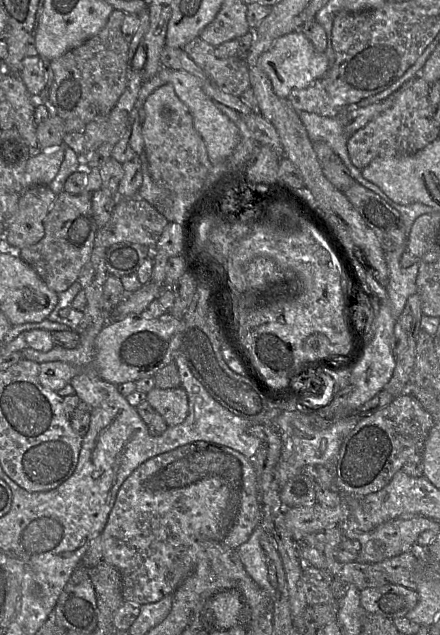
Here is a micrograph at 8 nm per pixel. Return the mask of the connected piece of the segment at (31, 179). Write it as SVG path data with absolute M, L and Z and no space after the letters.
M65 146L35 151L29 158L24 173L24 188L49 185L56 177L64 158Z

